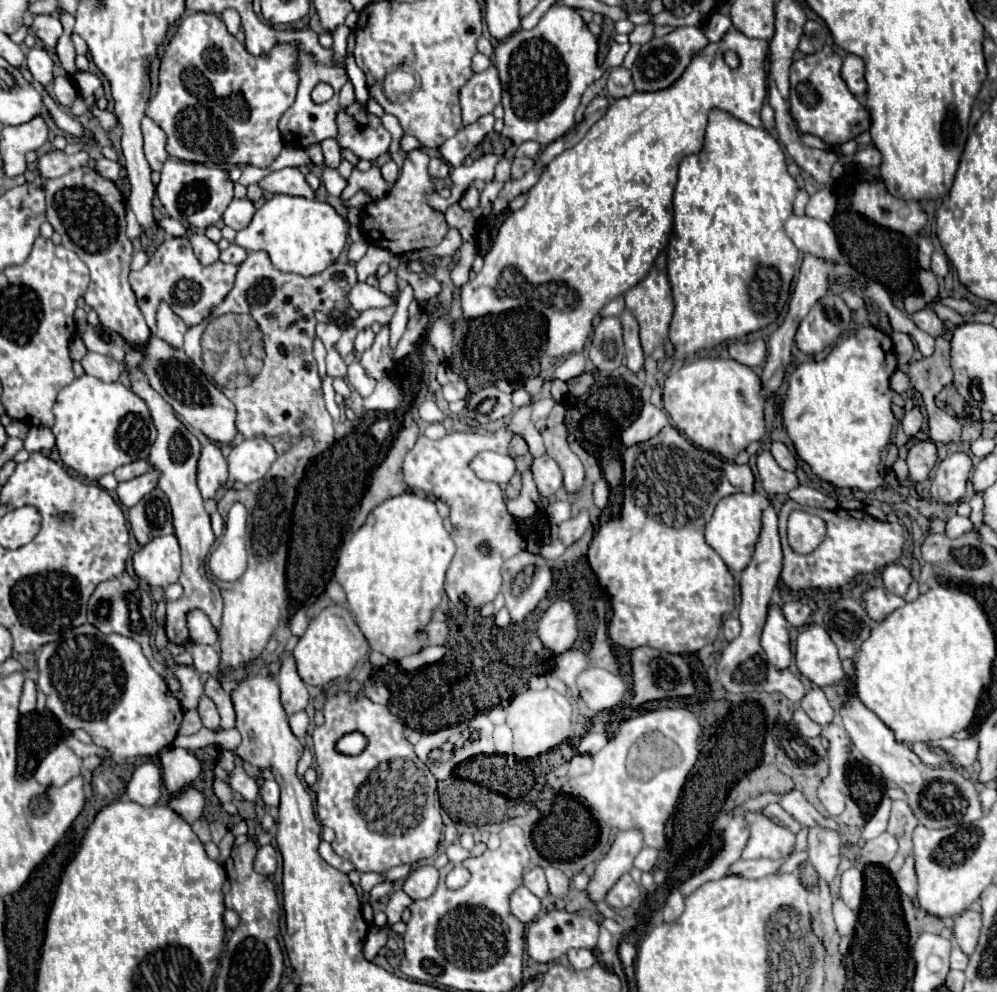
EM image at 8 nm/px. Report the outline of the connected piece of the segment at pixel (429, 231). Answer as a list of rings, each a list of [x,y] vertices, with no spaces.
[[[412,149],[406,153],[406,161],[400,169],[396,187],[384,199],[372,201],[364,207],[362,211],[364,239],[378,247],[390,249],[396,255],[440,243],[448,231],[448,223],[444,219],[444,213],[438,213],[428,207],[424,197],[428,191],[434,191],[434,185],[428,175],[428,155],[424,149]]]

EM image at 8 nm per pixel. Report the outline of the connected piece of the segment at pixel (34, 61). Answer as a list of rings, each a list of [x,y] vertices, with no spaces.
[[[40,45],[32,47],[26,59],[28,59],[28,69],[32,71],[32,75],[34,75],[36,81],[40,81],[42,85],[52,83],[52,79],[54,79],[54,75],[52,75],[54,61],[52,61],[52,57],[46,53],[44,47],[40,47]]]

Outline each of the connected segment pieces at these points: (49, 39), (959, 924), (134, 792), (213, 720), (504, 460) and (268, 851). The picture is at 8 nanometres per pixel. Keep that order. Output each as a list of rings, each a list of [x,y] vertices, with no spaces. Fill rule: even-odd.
[[[36,15],[34,17],[34,23],[30,27],[30,33],[36,35],[44,47],[54,47],[58,37],[62,35],[62,25],[60,25],[60,19],[54,17],[54,15]]]
[[[966,909],[954,919],[954,939],[966,955],[972,955],[980,935],[980,913],[974,909]]]
[[[144,761],[142,765],[138,765],[132,779],[128,781],[126,795],[128,799],[144,807],[150,807],[160,799],[160,785],[162,785],[162,779],[160,779],[158,767],[152,761]]]
[[[206,695],[200,697],[198,715],[200,715],[204,727],[208,727],[208,729],[216,729],[218,727],[218,709],[216,709],[216,705],[214,705],[214,701],[210,697],[206,697]]]
[[[482,451],[472,459],[472,471],[484,481],[506,485],[516,473],[516,461],[510,455]]]
[[[272,845],[258,847],[258,855],[254,859],[254,869],[262,875],[272,875],[276,871],[276,849]]]

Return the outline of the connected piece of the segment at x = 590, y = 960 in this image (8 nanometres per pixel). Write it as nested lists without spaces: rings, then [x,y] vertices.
[[[572,949],[572,951],[568,951],[568,961],[578,971],[580,969],[590,969],[596,963],[592,951],[588,951],[588,949]]]

